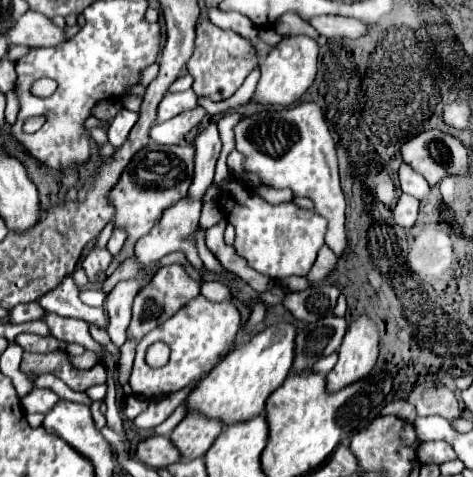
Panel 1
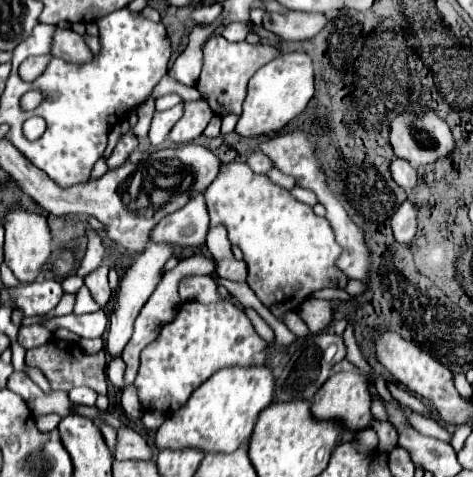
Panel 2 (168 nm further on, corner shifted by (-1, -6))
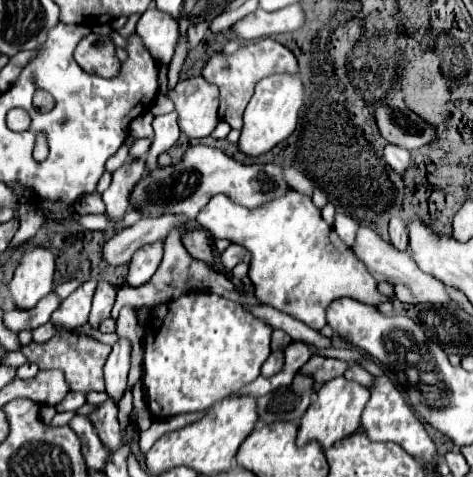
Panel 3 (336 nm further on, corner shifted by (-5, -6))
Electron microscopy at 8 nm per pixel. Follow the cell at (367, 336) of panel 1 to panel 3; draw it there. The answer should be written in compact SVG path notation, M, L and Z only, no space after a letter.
M345 377L331 379L329 383L325 383L319 389L315 399L311 401L311 407L301 417L299 431L297 431L297 445L301 447L311 441L317 441L323 449L329 449L335 441L355 433L359 429L361 413L363 413L367 401L369 401L369 391L363 385L359 385L355 381L347 381Z

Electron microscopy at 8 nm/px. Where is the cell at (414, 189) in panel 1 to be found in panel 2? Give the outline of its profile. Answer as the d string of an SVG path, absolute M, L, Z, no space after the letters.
M405 159L391 161L391 175L393 175L393 181L401 185L407 193L411 193L417 187L417 171Z

